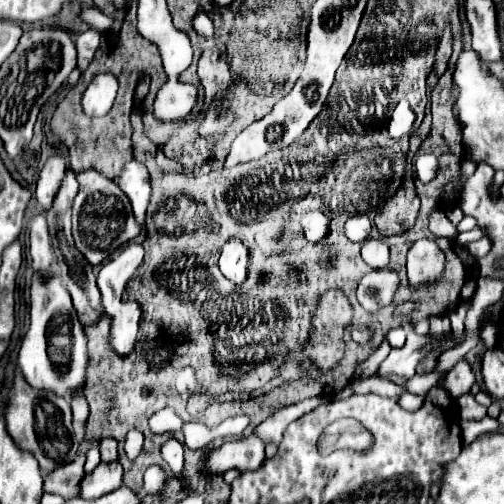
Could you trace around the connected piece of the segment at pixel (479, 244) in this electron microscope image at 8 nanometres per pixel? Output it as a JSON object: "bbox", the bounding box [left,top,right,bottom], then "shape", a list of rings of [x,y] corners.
{"bbox":[466,237,492,258],"shape":[[[483,237],[477,241],[471,242],[466,246],[470,255],[475,258],[481,258],[488,254],[492,248],[492,242],[488,237]]]}

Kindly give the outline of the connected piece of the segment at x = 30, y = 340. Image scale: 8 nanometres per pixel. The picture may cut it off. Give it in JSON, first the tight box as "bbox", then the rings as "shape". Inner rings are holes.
{"bbox":[18,264,88,400],"shape":[[[54,264],[46,272],[34,272],[32,286],[30,286],[30,328],[20,346],[18,364],[26,376],[26,382],[38,390],[52,390],[58,396],[66,396],[70,400],[72,388],[84,388],[84,376],[88,368],[86,356],[86,336],[84,328],[74,312],[72,298],[68,290],[60,282],[58,266]],[[58,338],[66,338],[70,348],[60,348],[56,342]]]}

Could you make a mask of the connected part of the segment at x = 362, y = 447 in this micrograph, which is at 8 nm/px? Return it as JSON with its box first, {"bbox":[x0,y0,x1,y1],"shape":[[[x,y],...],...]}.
{"bbox":[318,418,374,454],"shape":[[[352,418],[336,420],[322,432],[318,440],[320,452],[326,452],[326,454],[338,448],[366,452],[366,448],[372,448],[372,444],[374,444],[372,434],[358,420],[352,420]]]}

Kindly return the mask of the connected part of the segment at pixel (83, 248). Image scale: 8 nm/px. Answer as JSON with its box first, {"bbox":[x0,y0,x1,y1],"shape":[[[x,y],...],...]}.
{"bbox":[72,170,142,266],"shape":[[[82,170],[76,174],[78,180],[78,194],[74,198],[74,212],[72,212],[72,234],[76,248],[86,256],[86,260],[96,266],[104,258],[108,258],[110,252],[118,250],[122,244],[138,238],[142,234],[140,224],[134,218],[130,200],[126,194],[118,188],[118,184],[106,176],[102,176],[98,170]]]}

